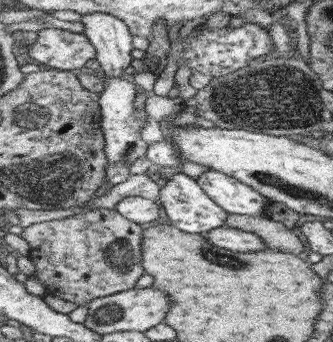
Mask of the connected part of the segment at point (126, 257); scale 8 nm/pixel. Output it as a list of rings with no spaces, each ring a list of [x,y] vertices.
[[[115,208],[84,209],[84,212],[66,217],[66,219],[34,223],[24,228],[21,237],[24,237],[31,246],[29,255],[36,264],[34,276],[42,280],[51,295],[80,307],[89,307],[91,301],[97,298],[135,288],[136,283],[145,273],[142,261],[145,227],[124,217]]]

